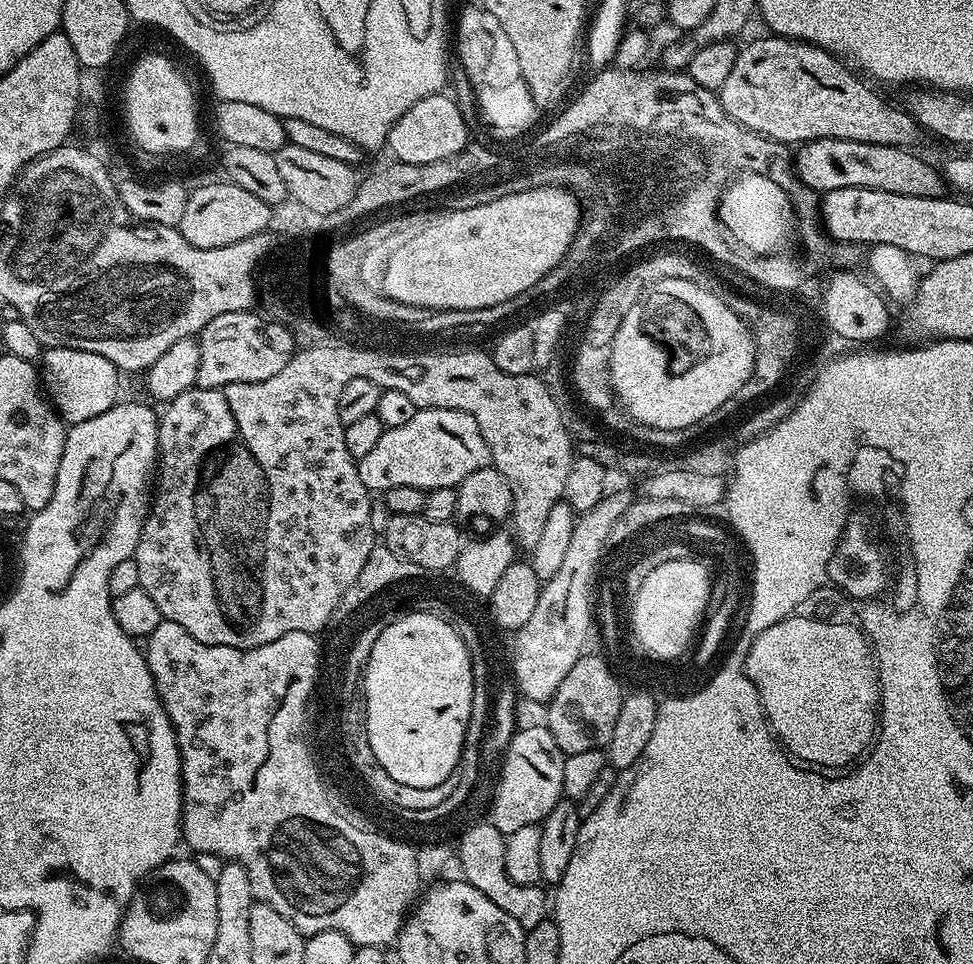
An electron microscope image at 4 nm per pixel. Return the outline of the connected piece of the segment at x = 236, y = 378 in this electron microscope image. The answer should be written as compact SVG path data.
M252 310L227 312L218 314L218 318L214 318L198 333L200 365L196 382L199 387L221 388L234 382L262 382L266 378L274 378L274 374L282 370L289 353L279 352L264 337L260 322L262 323L261 317Z

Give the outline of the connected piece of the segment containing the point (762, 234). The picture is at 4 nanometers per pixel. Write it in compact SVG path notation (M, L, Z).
M741 172L728 183L728 187L721 194L719 217L728 232L731 243L741 244L745 253L753 256L766 256L777 251L776 248L788 236L792 228L792 208L788 205L788 196L780 189L781 185L771 176L762 172Z

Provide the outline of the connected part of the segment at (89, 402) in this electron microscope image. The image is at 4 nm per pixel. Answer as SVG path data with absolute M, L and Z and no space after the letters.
M69 348L45 349L40 359L42 384L52 406L69 425L94 418L117 403L119 369L93 352Z

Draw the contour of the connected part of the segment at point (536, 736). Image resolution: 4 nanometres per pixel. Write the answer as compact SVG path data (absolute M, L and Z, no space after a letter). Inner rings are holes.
M543 723L513 731L504 754L500 784L493 798L492 825L505 834L522 826L540 824L564 796L562 766L566 753L554 742L554 734Z

